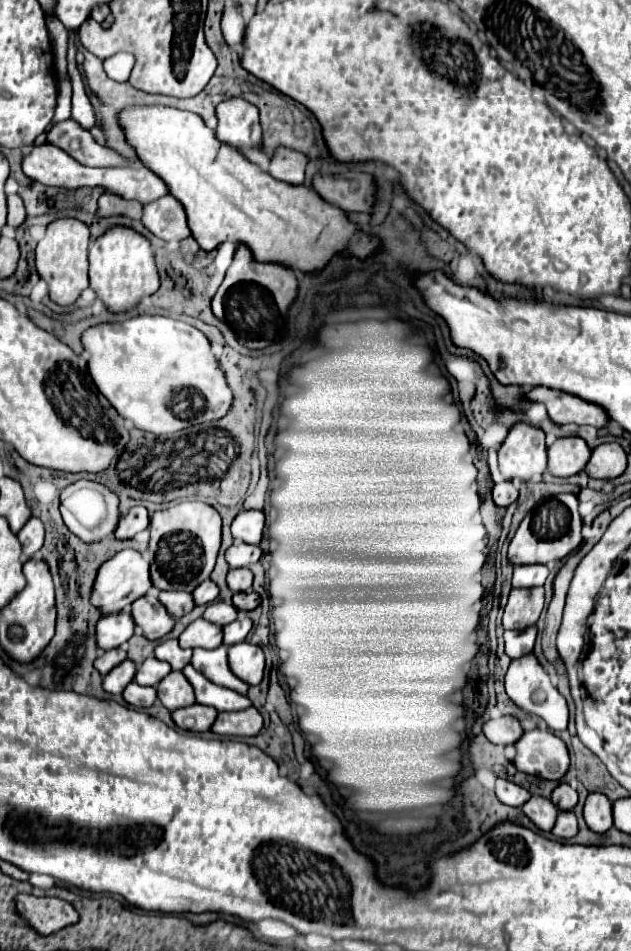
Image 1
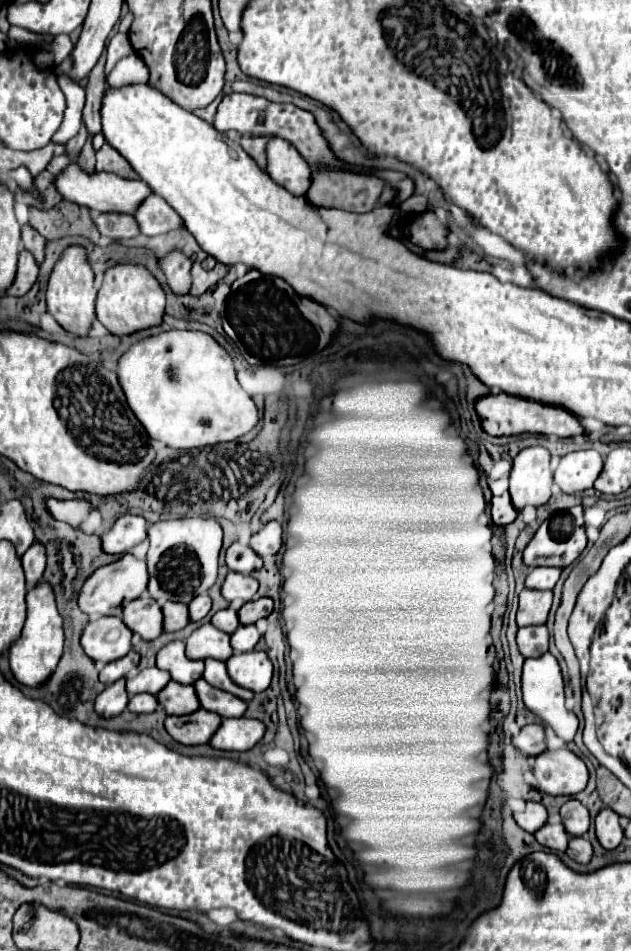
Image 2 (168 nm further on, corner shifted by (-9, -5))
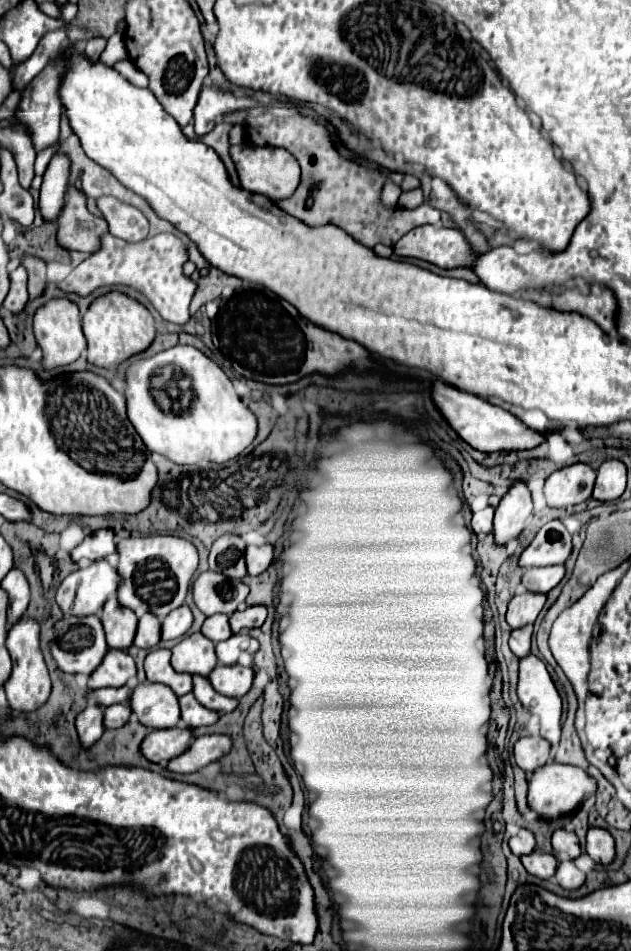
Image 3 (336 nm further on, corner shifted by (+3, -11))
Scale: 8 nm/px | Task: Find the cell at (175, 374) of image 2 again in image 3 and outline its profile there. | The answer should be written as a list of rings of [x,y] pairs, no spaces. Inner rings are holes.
[[[177,345],[153,355],[151,359],[133,363],[127,371],[125,397],[127,415],[147,449],[179,465],[195,465],[201,459],[225,463],[239,457],[257,435],[257,417],[241,403],[225,371],[209,357],[205,357],[199,349],[189,345]],[[163,367],[179,367],[179,371],[191,379],[193,399],[191,407],[183,411],[183,415],[175,415],[175,411],[163,411],[155,399],[151,399],[151,375]]]

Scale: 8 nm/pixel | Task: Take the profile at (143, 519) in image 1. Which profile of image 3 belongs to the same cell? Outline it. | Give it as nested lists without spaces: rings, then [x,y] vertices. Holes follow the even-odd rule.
[[[99,529],[91,535],[87,535],[73,551],[71,551],[71,559],[77,563],[79,559],[89,559],[89,561],[97,561],[103,559],[111,553],[115,553],[115,541],[113,541],[115,533],[111,529]]]

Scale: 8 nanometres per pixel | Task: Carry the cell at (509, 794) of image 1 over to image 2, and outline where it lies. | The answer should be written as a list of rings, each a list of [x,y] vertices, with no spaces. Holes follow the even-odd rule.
[[[527,801],[525,803],[525,811],[515,811],[513,817],[515,817],[515,821],[525,831],[535,833],[535,829],[539,829],[541,825],[545,825],[545,821],[547,821],[547,809],[539,801]]]

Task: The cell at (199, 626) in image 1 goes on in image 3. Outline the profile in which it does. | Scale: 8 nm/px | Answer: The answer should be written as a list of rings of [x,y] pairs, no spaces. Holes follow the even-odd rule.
[[[201,631],[185,637],[173,647],[171,665],[175,671],[207,677],[217,665],[213,641],[209,641]]]

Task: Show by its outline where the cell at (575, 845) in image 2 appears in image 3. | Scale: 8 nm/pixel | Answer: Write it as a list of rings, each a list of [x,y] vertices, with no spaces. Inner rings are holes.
[[[563,859],[563,861],[559,863],[559,867],[557,867],[555,879],[557,879],[557,883],[559,883],[563,889],[575,891],[575,889],[579,889],[579,887],[585,883],[585,873],[579,871],[571,859]]]

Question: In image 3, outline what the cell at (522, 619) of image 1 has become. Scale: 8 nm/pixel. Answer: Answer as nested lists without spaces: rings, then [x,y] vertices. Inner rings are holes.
[[[521,591],[521,593],[517,593],[517,595],[509,601],[507,623],[509,623],[513,629],[533,623],[533,621],[537,619],[537,615],[541,613],[545,601],[547,601],[547,595],[545,595],[545,593],[531,593],[531,591]]]

